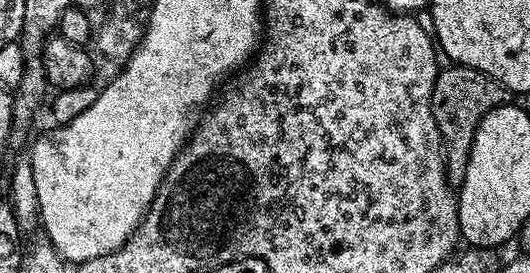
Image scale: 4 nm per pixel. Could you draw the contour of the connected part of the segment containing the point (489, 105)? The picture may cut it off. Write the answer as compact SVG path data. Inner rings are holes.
M447 65L440 70L433 85L431 108L437 121L439 135L443 139L443 159L447 163L447 180L452 185L462 184L465 169L469 165L469 153L477 125L494 107L508 102L509 92L498 79L489 77L466 65Z

